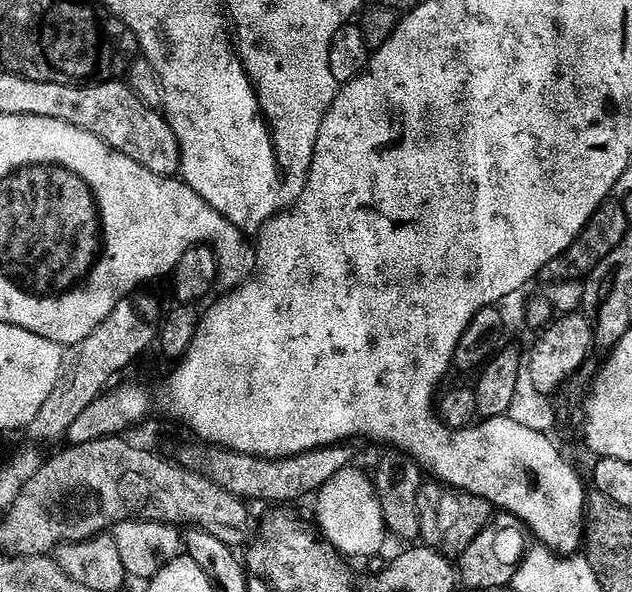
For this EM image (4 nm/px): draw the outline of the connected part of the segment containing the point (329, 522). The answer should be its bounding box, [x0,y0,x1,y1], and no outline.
[315,466,387,557]

